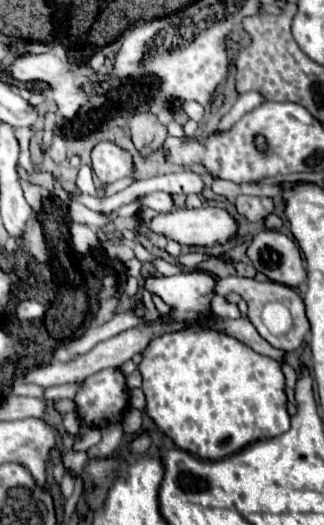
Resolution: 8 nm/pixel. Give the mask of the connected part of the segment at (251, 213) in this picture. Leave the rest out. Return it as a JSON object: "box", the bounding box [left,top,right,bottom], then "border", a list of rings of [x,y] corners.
{"box":[235,195,275,223],"border":[[[239,195],[235,199],[235,207],[239,215],[243,215],[251,223],[263,221],[275,209],[271,197],[253,197],[253,195]]]}

